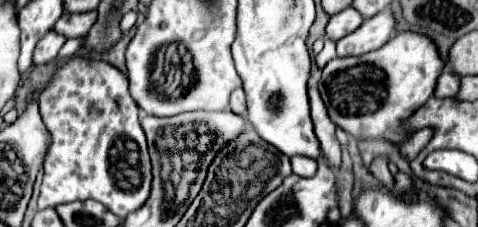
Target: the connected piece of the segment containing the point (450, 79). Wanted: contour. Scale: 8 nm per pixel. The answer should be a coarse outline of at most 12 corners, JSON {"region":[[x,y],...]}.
{"region":[[442,70],[434,90],[436,98],[452,98],[460,76]]}

